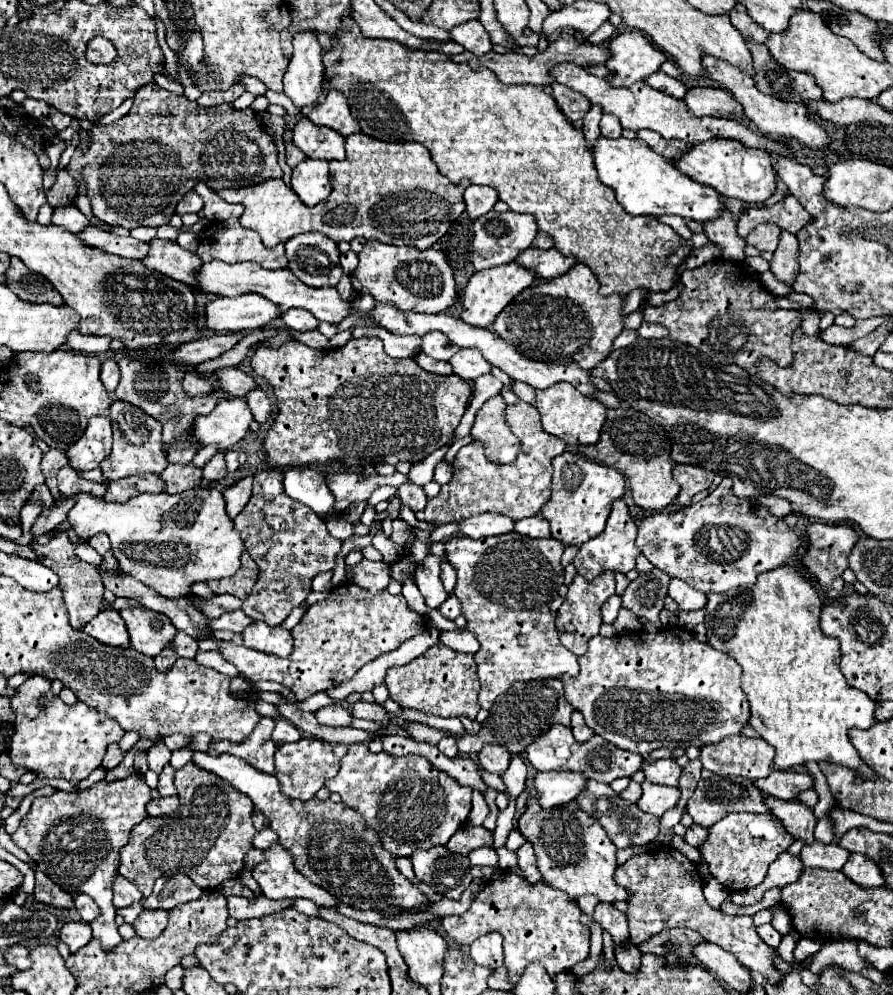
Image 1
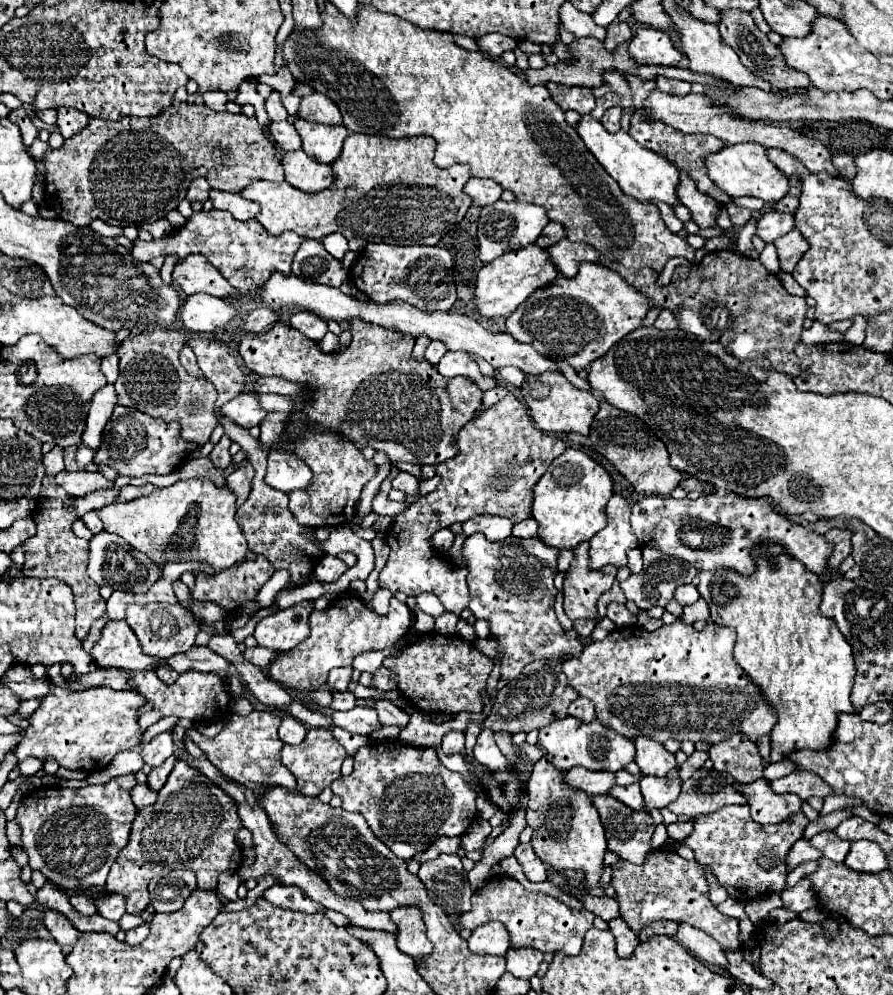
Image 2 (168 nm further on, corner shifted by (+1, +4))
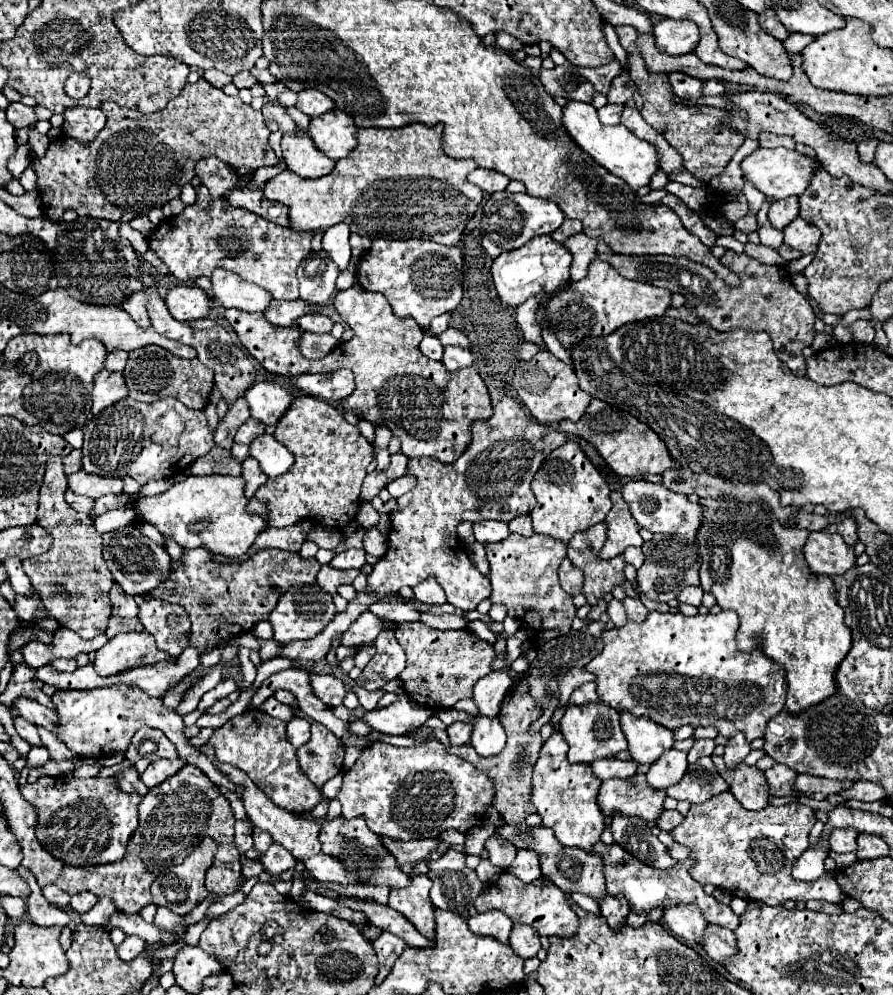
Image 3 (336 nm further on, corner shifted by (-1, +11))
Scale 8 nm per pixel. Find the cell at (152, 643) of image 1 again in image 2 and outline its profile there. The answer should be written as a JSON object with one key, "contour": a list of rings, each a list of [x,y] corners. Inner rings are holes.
{"contour":[[[129,604],[125,612],[125,620],[133,628],[135,636],[139,638],[141,650],[157,658],[169,658],[177,652],[187,652],[193,646],[195,636],[201,628],[199,622],[193,618],[193,614],[181,604],[145,604],[145,606]]]}

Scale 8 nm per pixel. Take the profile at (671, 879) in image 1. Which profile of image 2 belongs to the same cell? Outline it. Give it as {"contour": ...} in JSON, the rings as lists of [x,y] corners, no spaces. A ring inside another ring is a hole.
{"contour":[[[661,848],[653,850],[645,864],[635,866],[627,860],[619,860],[613,864],[613,880],[615,888],[615,900],[619,902],[621,918],[629,924],[629,928],[635,934],[641,934],[641,930],[657,920],[675,920],[691,924],[703,932],[707,932],[711,938],[715,938],[723,950],[737,952],[741,946],[739,936],[739,920],[721,914],[707,896],[707,882],[703,876],[703,868],[699,862],[689,862],[681,858],[675,850]]]}

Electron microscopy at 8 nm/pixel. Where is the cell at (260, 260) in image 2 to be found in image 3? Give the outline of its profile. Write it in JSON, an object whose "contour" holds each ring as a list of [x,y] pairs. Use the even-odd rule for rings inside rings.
{"contour":[[[205,185],[197,189],[195,205],[189,205],[169,223],[161,223],[149,237],[151,251],[167,263],[177,281],[211,277],[215,267],[235,271],[241,279],[265,287],[273,299],[299,299],[297,267],[311,255],[311,233],[279,227],[247,209],[227,205],[227,199],[213,199]]]}

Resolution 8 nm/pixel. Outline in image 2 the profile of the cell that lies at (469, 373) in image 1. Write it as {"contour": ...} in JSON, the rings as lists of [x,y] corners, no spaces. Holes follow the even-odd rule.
{"contour":[[[447,352],[439,366],[437,366],[439,374],[447,376],[447,378],[453,378],[453,376],[465,376],[473,382],[477,382],[478,386],[481,386],[481,390],[495,388],[497,382],[493,378],[489,378],[479,372],[479,366],[477,362],[471,358],[471,354],[467,352]]]}

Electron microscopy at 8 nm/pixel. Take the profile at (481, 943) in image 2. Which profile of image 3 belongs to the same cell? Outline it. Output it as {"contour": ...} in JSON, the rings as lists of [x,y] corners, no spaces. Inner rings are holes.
{"contour":[[[501,911],[477,913],[475,917],[469,917],[467,923],[469,923],[469,929],[477,935],[489,935],[501,943],[509,943],[509,933],[513,929],[513,921]]]}

